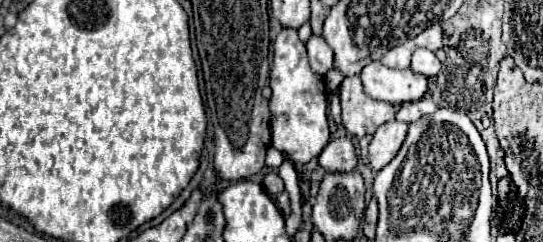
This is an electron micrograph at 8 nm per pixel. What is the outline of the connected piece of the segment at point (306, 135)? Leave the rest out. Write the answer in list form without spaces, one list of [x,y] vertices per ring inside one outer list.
[[[283,29],[275,39],[269,85],[273,89],[273,97],[269,101],[271,145],[293,163],[309,163],[321,153],[325,143],[329,143],[327,87],[325,79],[311,71],[305,45],[299,41],[295,29]]]

